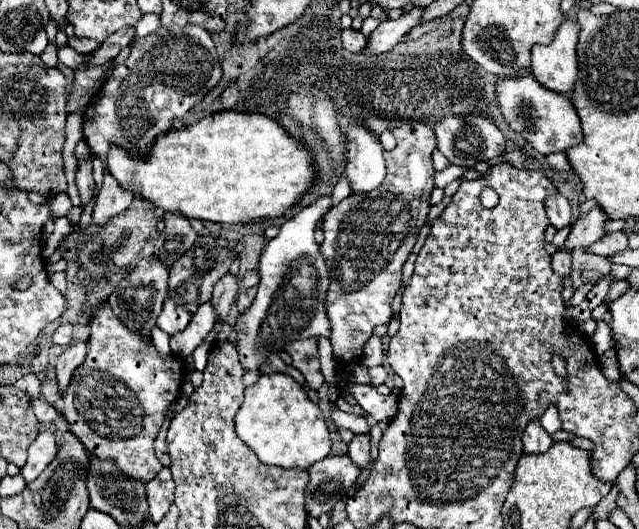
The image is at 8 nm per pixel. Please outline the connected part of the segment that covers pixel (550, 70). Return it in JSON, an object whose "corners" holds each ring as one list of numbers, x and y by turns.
{"corners":[[566,17,550,45,532,47,532,71,544,87,558,93,572,91,578,73,576,59,578,33,580,33,578,21]]}

